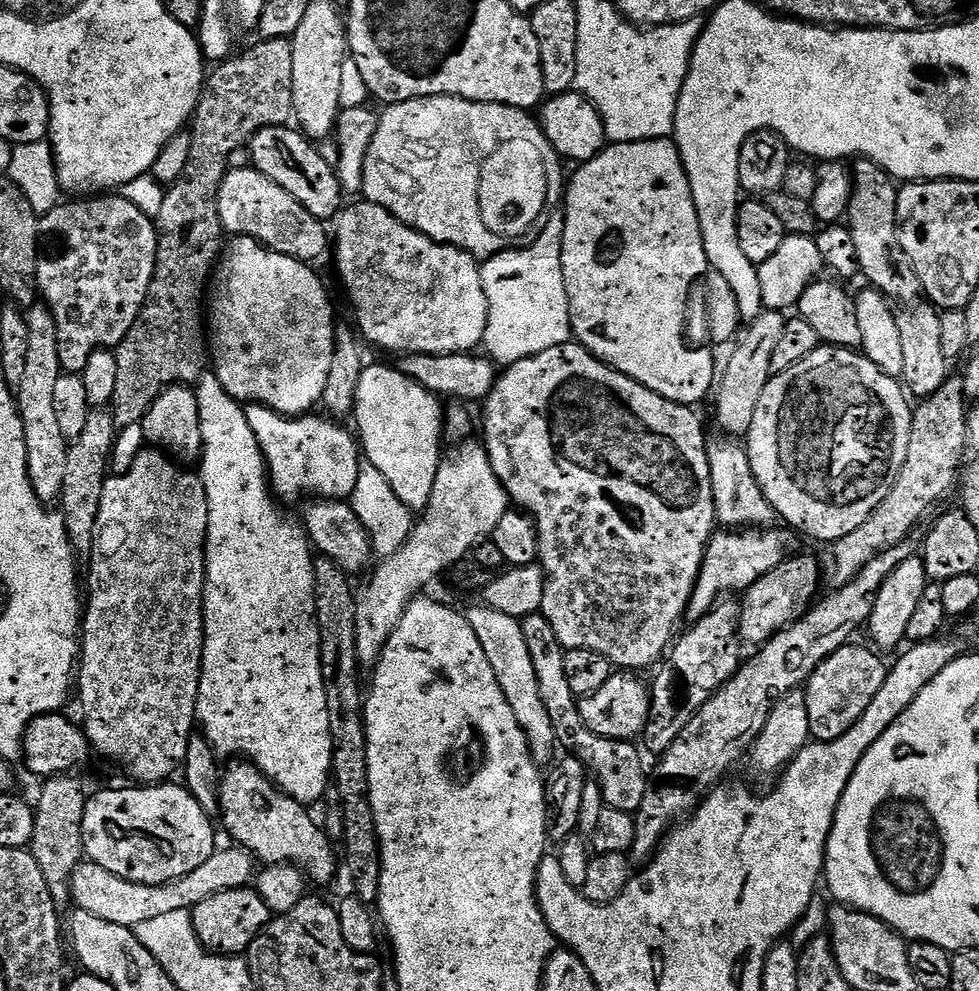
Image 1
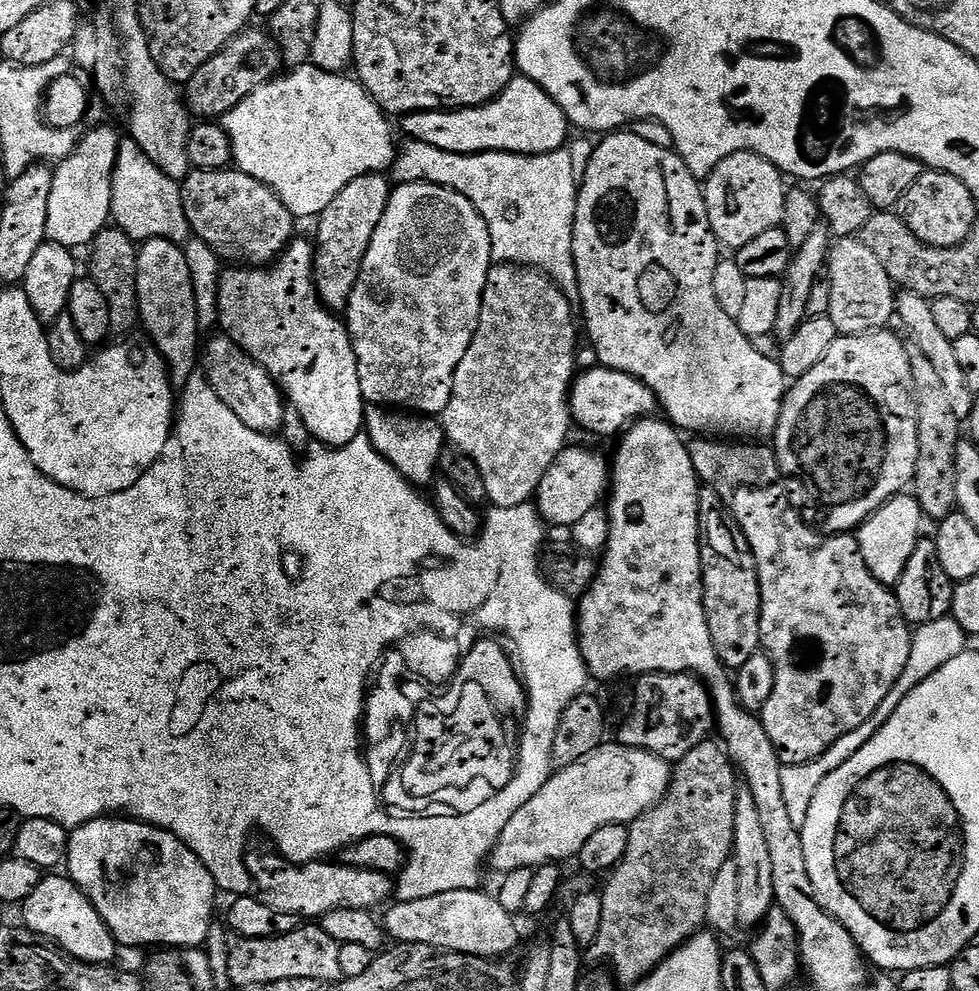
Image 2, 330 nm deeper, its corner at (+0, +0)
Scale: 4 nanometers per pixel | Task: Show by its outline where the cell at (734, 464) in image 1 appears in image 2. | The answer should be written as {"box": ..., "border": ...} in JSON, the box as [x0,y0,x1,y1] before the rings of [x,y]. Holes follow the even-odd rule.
{"box":[688,438,914,765],"border":[[[696,438],[693,440],[696,441],[691,441],[688,444],[688,453],[694,462],[697,476],[707,487],[715,490],[722,498],[724,505],[732,511],[732,517],[736,519],[738,526],[750,542],[750,550],[754,554],[754,562],[758,566],[758,582],[762,598],[760,630],[761,633],[766,634],[766,648],[772,657],[772,664],[776,667],[774,694],[770,694],[770,699],[766,701],[766,706],[758,715],[764,723],[766,734],[770,734],[774,746],[780,753],[781,765],[808,763],[830,750],[843,735],[862,726],[878,710],[882,700],[886,698],[906,669],[914,633],[913,625],[909,624],[902,614],[902,606],[898,606],[895,591],[889,585],[878,582],[878,578],[874,578],[874,574],[870,574],[870,570],[866,566],[866,558],[862,558],[862,550],[858,546],[855,535],[821,534],[811,523],[808,525],[800,517],[798,509],[792,508],[792,500],[788,497],[787,490],[784,489],[783,482],[785,483],[785,481],[782,479],[780,464],[776,461],[775,451],[771,447],[760,448],[764,446],[756,442],[729,442],[724,438]]]}

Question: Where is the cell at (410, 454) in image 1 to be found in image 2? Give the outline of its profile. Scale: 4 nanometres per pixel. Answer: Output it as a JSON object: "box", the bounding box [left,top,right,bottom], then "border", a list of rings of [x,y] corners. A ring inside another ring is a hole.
{"box":[364,406,446,486],"border":[[[368,406],[364,410],[366,435],[413,486],[431,485],[437,479],[440,458],[446,452],[444,425],[439,419],[408,410],[389,410],[384,406]]]}

